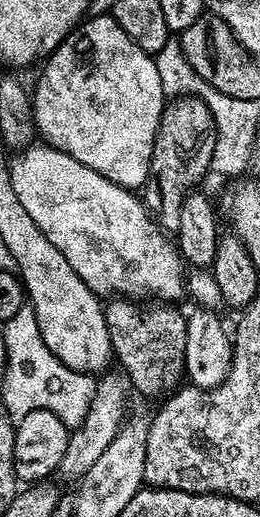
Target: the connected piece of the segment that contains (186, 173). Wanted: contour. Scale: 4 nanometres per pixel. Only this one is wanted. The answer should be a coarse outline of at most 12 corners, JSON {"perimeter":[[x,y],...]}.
{"perimeter":[[172,99],[150,155],[143,201],[173,234],[217,140],[201,99]]}

